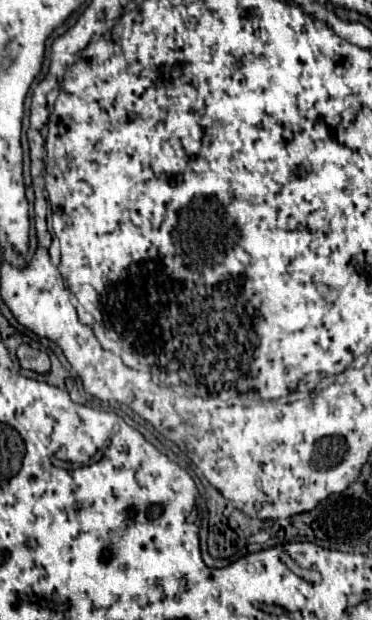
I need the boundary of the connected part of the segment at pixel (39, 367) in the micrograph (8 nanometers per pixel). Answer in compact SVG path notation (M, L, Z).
M21 344L17 348L17 358L21 362L21 368L25 368L25 370L33 370L33 372L45 374L51 368L49 356L45 352L37 350L37 348L31 348L29 344Z

